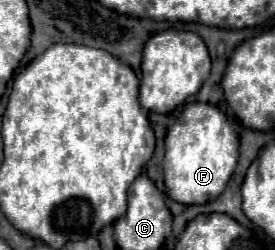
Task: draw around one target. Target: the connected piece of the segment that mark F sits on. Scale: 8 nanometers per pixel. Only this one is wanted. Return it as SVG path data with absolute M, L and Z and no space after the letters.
M190 103L166 133L164 185L172 201L194 205L216 199L238 163L238 135L226 115L208 103Z

